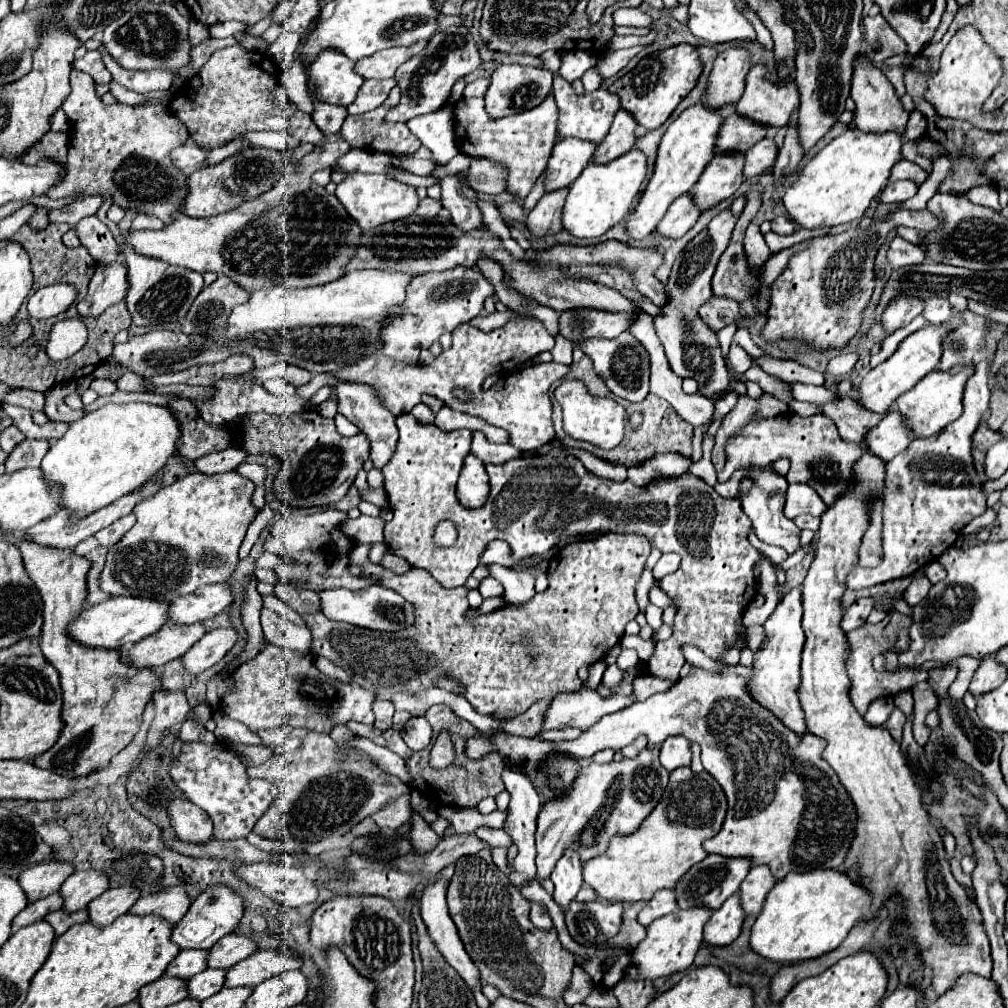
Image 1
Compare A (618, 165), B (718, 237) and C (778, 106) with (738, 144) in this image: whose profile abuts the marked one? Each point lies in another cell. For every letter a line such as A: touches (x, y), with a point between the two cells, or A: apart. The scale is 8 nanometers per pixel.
A: apart
B: apart
C: touches (753, 119)

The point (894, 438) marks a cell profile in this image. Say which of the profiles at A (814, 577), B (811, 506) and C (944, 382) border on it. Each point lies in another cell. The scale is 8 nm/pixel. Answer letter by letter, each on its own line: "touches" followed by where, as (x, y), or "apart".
A: touches (874, 453)
B: apart
C: touches (905, 421)

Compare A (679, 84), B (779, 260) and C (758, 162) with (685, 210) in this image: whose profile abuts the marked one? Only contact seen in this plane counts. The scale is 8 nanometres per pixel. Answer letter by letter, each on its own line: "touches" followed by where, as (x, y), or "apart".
A: apart
B: apart
C: apart

